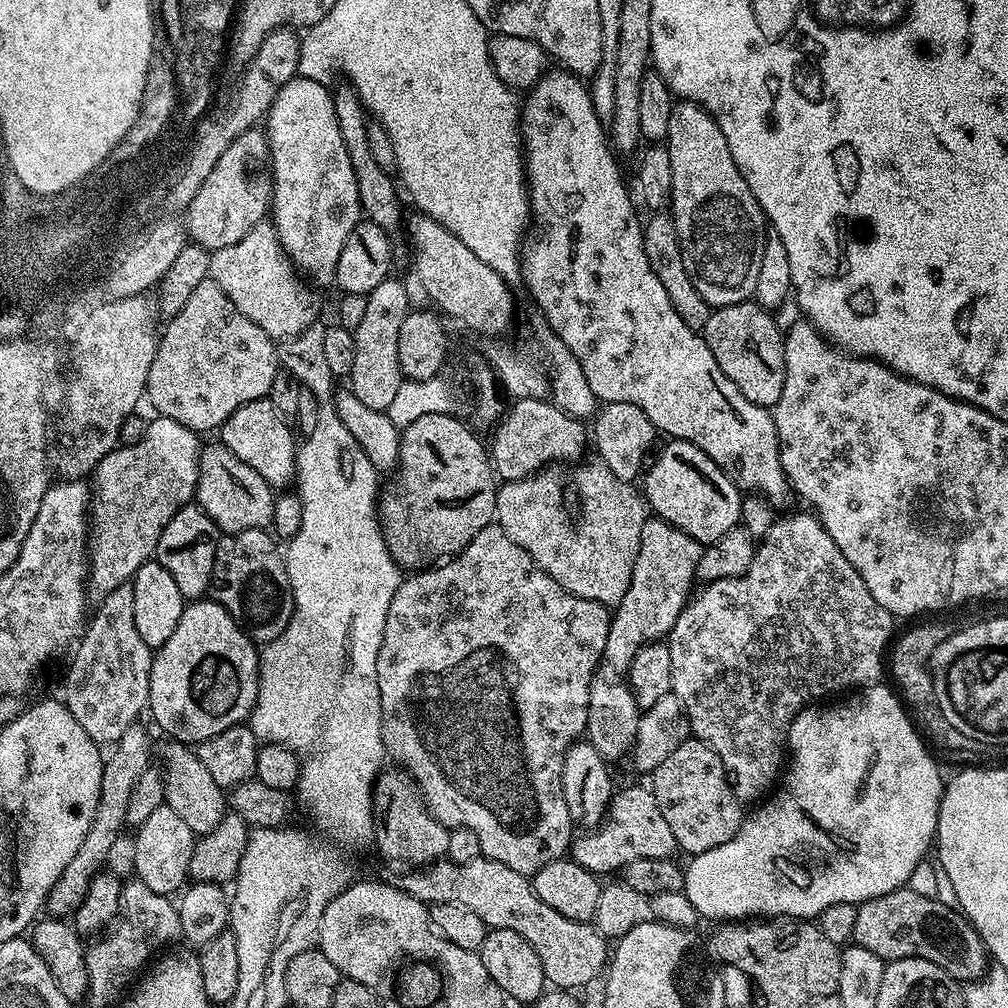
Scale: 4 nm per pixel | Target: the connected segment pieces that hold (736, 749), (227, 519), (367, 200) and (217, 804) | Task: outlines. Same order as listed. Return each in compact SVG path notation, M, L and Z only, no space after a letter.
M808 510L792 512L789 516L781 515L777 518L774 526L770 526L770 530L766 530L766 534L757 543L756 553L746 574L734 578L709 580L703 587L704 589L700 593L697 591L685 604L682 614L678 614L678 622L674 622L672 633L666 637L672 669L671 695L677 696L680 705L684 707L684 713L688 715L691 735L697 740L706 742L706 746L710 746L714 750L714 754L718 754L718 758L722 758L722 766L728 771L732 781L732 793L737 800L747 802L747 800L757 799L756 801L759 801L777 783L778 777L785 767L788 731L792 720L799 712L804 708L813 707L817 702L827 701L832 698L827 698L827 696L832 696L835 692L845 691L844 693L847 693L849 690L860 690L865 686L879 684L885 679L886 653L889 651L890 641L893 639L894 617L891 612L878 606L878 602L874 602L874 598L870 594L870 590L866 590L866 582L862 582L858 570L854 570L854 566L850 566L850 562L846 562L846 554L842 554L842 550L838 550L838 546L834 546L834 538L830 538L830 534L822 526L820 519Z
M213 442L213 444L205 443L200 449L200 469L194 500L199 508L216 523L221 533L231 534L255 528L267 529L272 524L276 496L272 485L266 482L266 478L262 478L262 474L258 474L258 470L246 466L246 462L242 462L242 458L235 456L225 444Z
M343 87L332 92L334 114L338 114L338 130L342 130L342 142L346 142L346 154L350 154L350 166L354 166L354 182L358 182L358 198L363 215L385 230L393 230L392 228L398 227L399 224L401 227L400 200L396 197L395 190L392 189L393 177L383 172L370 154L369 121L364 120L366 109L356 97L356 92L352 87Z
M168 742L164 748L164 764L162 763L162 775L164 778L164 802L166 807L174 810L186 826L195 832L197 837L205 836L218 822L222 822L226 811L225 789L210 778L206 766L202 766L199 755L189 745L179 742Z

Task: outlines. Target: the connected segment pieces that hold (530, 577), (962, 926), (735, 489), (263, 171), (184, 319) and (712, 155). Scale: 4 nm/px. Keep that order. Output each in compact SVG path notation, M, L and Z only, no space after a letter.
M493 522L488 524L482 530L478 530L478 534L474 534L474 538L462 551L456 553L455 556L445 559L443 562L437 563L435 566L429 567L427 570L416 570L411 574L405 575L401 579L398 590L394 590L394 599L390 602L390 610L386 610L386 630L382 638L382 646L378 650L378 694L380 695L380 737L384 743L384 751L389 757L392 756L397 760L399 767L406 770L413 784L420 789L420 794L428 811L432 817L438 822L442 822L450 830L453 828L469 828L474 830L474 835L478 837L478 846L480 847L480 855L490 858L494 862L502 862L502 866L510 866L510 870L518 870L518 874L531 878L538 870L542 870L542 866L546 866L550 862L561 859L569 851L570 843L574 838L574 821L570 818L570 810L566 810L566 798L562 794L562 762L564 756L568 753L571 744L575 744L577 740L585 735L588 727L588 703L590 702L590 686L592 678L598 671L598 665L601 663L604 655L604 647L606 646L606 638L610 634L610 615L609 605L599 604L590 598L578 598L574 594L570 594L562 586L558 586L558 582L554 582L554 578L550 578L550 574L546 574L534 562L534 558L530 558L530 554L526 554L526 550L522 550L522 546L518 546L518 542L514 542L510 538L510 534L506 534L506 530L502 530L500 525Z
M909 886L895 888L890 894L870 898L859 905L851 943L862 946L866 950L874 950L874 954L878 954L878 958L886 962L901 960L907 956L929 960L934 962L934 966L950 973L958 982L979 980L990 967L988 949L985 948L982 938L976 932L976 927L967 916L955 908L944 906L942 902L936 900L935 896L923 897L922 894L916 894Z
M685 440L667 441L665 448L661 447L657 454L657 461L653 469L643 473L642 495L647 507L652 508L657 517L670 522L674 527L681 528L690 538L694 538L701 546L713 544L726 530L737 527L740 524L740 501L742 499L741 489L731 480L726 473L720 469L714 461L709 458L698 446L694 446Z
M259 127L246 130L226 146L226 154L218 158L218 166L197 189L188 204L186 232L191 243L215 250L242 242L254 226L269 215L272 206L272 169L268 154L268 137Z
M211 278L198 282L198 286L194 286L194 290L190 290L190 298L186 298L186 306L182 306L182 310L178 310L178 314L171 316L167 323L168 325L162 328L158 336L154 366L150 366L150 378L146 389L147 403L150 402L156 407L154 410L156 416L174 418L174 422L182 422L182 426L186 426L198 434L215 433L226 422L226 418L230 418L230 414L234 414L234 410L246 406L246 402L263 400L267 397L270 386L274 382L274 374L278 371L277 341L269 338L266 330L262 330L262 326L250 322L250 318L246 318L246 314L242 314L242 310L238 310L238 306L234 306L234 302L230 302L230 298L226 298L224 291Z
M680 100L672 106L666 147L674 174L670 215L678 234L682 262L686 262L686 274L690 274L694 290L698 290L698 294L702 294L704 301L713 308L753 299L758 286L758 269L762 266L766 217L754 194L750 194L750 186L746 186L746 178L738 170L726 146L726 134L722 134L718 122L714 122L701 104Z

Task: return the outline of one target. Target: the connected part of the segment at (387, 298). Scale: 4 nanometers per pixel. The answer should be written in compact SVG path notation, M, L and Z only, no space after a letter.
M389 278L374 286L367 298L364 317L354 333L354 370L350 387L362 406L387 412L402 379L398 366L398 330L402 330L402 322L410 311L408 290L402 281Z

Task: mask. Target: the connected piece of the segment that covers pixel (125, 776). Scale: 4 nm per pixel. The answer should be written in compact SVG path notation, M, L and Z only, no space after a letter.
M143 723L131 724L111 745L107 753L104 769L102 770L102 790L98 794L98 810L94 810L94 822L90 822L90 830L86 830L86 838L82 838L82 846L70 858L70 866L62 870L62 878L56 880L56 885L48 891L46 908L53 917L68 918L76 911L76 907L84 900L88 883L96 875L98 869L106 865L106 854L118 838L125 831L126 805L130 802L130 793L134 790L134 782L138 782L140 775L150 767L148 760L148 732Z

